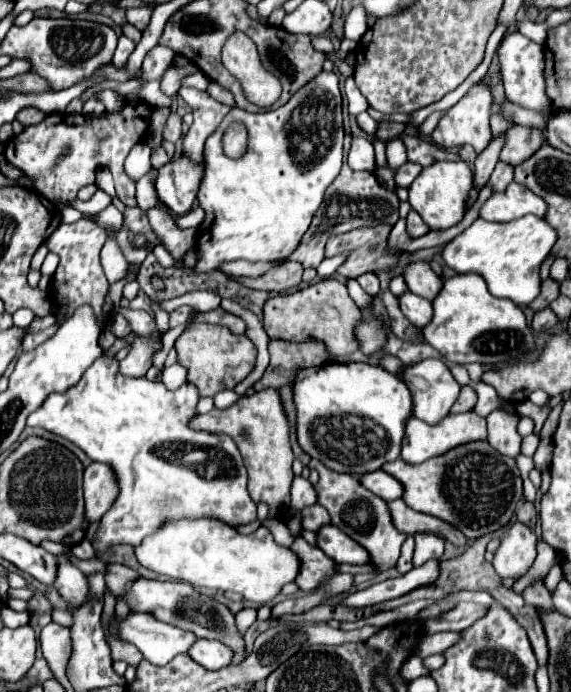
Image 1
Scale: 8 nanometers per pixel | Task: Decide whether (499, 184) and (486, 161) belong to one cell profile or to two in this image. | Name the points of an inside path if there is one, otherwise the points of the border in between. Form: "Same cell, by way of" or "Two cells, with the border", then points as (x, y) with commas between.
Two cells, with the border (488, 183), (489, 179), (491, 178), (491, 175), (493, 174), (493, 171), (495, 170), (495, 167), (497, 166), (497, 163), (500, 160)

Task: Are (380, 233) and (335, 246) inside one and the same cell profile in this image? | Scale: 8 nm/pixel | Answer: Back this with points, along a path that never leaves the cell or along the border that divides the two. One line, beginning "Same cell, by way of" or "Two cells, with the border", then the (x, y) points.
Same cell, by way of (335, 250)

